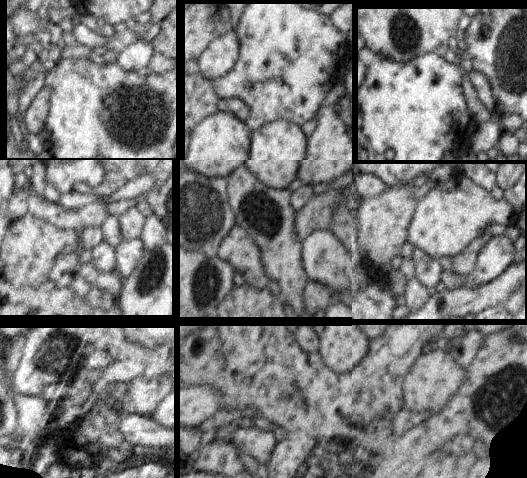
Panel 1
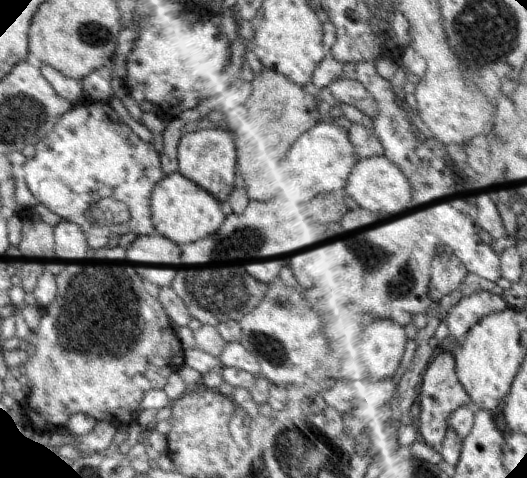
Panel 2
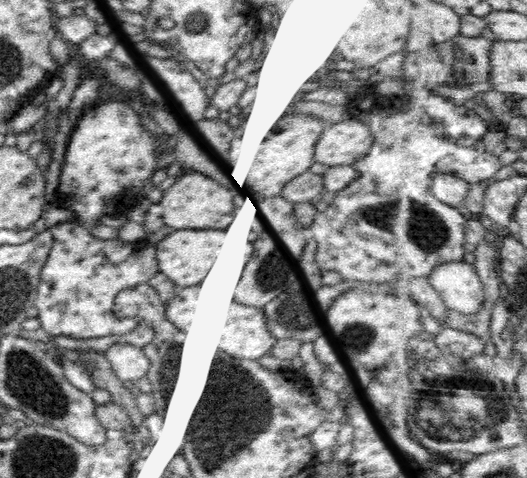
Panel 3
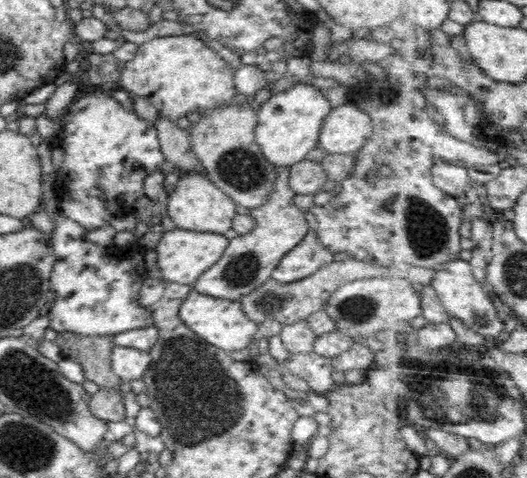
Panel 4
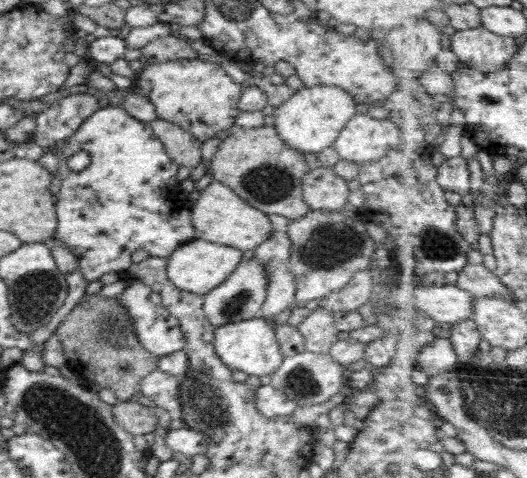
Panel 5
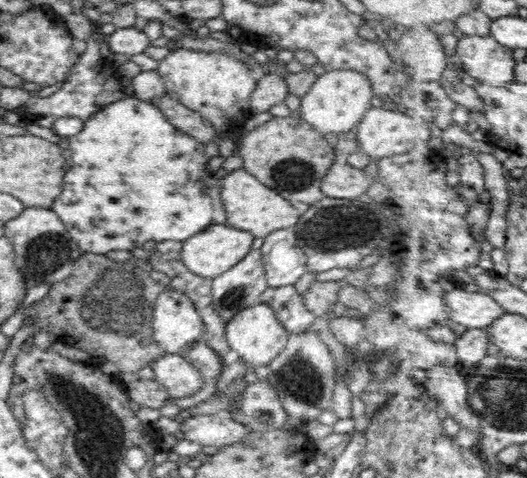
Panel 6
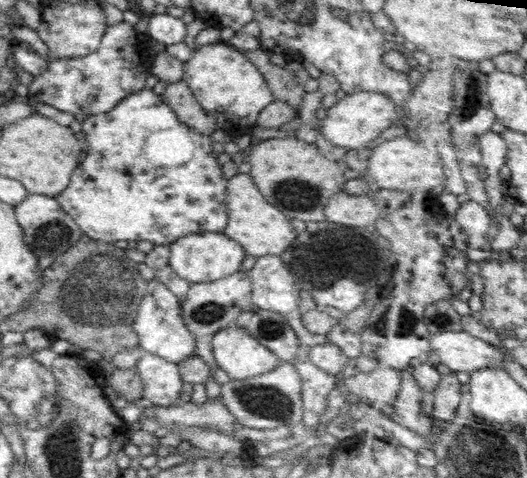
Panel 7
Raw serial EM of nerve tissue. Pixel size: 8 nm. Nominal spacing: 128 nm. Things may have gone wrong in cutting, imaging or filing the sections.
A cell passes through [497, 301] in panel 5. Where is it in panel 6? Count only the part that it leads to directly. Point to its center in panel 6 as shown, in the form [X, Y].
[523, 339]

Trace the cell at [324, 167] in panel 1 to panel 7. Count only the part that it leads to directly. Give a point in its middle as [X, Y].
[260, 228]

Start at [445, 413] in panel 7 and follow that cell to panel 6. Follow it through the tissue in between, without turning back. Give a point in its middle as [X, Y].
[474, 344]

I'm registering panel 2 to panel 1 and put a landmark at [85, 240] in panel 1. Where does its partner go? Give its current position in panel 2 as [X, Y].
[207, 386]

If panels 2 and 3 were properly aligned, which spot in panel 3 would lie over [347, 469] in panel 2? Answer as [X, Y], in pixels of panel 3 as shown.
[485, 391]

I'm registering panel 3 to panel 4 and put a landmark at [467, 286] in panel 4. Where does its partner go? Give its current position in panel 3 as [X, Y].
[480, 297]

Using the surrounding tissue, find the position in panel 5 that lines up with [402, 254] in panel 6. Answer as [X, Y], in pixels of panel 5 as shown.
[396, 265]

